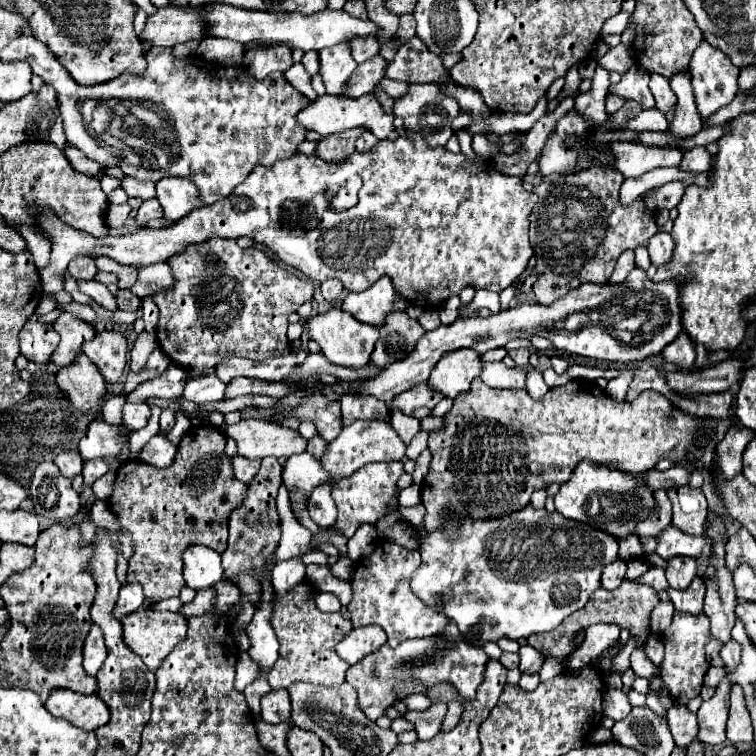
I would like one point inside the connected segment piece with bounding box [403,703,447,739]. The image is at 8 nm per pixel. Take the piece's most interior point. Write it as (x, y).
(427, 722)

